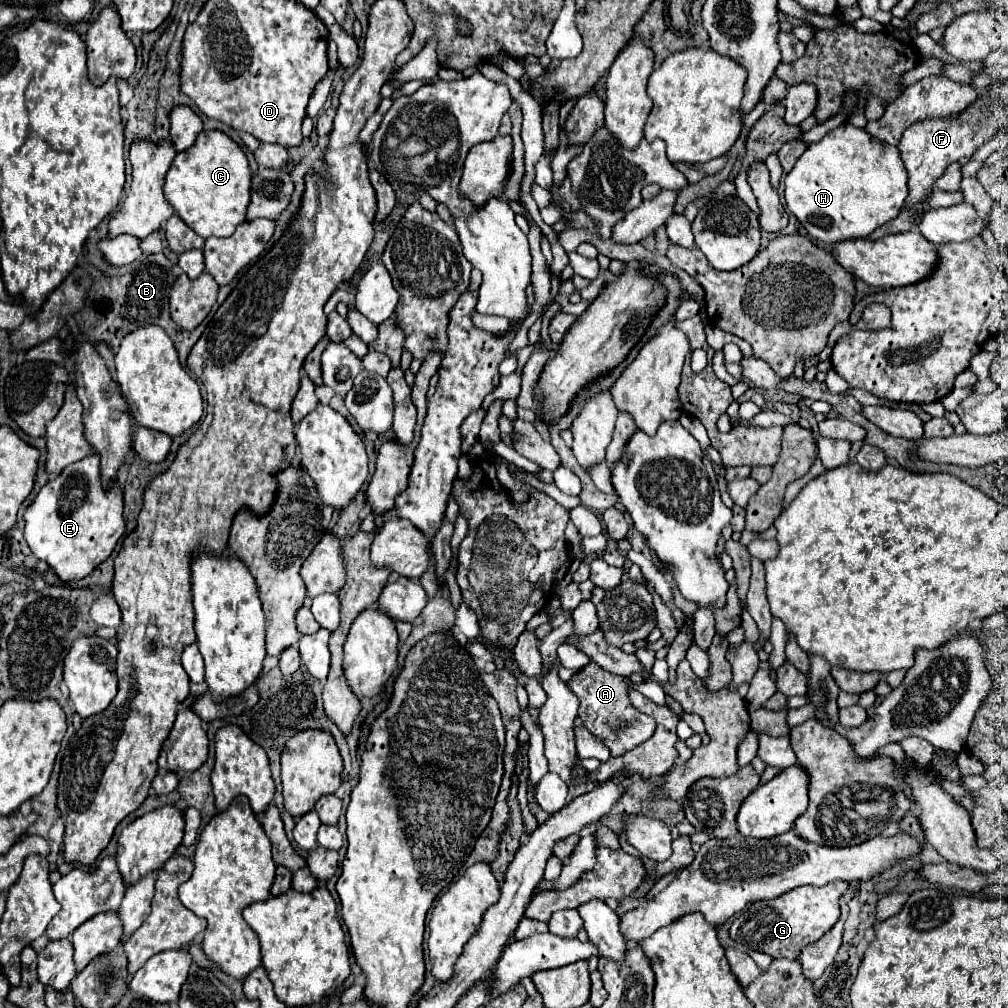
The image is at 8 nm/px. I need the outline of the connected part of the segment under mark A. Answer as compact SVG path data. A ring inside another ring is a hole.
M591 661L583 669L579 669L579 673L575 673L567 685L581 701L581 705L579 705L579 719L583 721L583 725L595 737L603 739L603 743L611 749L611 757L625 755L627 751L631 751L633 747L641 745L643 741L647 741L655 733L655 727L657 727L655 719L645 715L645 713L641 713L639 709L635 709L633 703L629 701L631 679L606 671L603 667L599 667L597 663ZM605 719L611 721L611 723L615 723L615 721L629 721L631 723L631 733L621 731L619 735L613 735L613 737L607 735L605 737Z

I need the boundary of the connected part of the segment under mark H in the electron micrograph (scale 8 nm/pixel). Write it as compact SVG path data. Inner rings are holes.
M843 123L829 131L821 141L811 143L785 177L787 209L799 219L813 239L827 245L853 237L867 237L877 227L889 223L899 215L907 193L907 171L899 157L899 149L873 139L865 129L853 127L851 123Z

